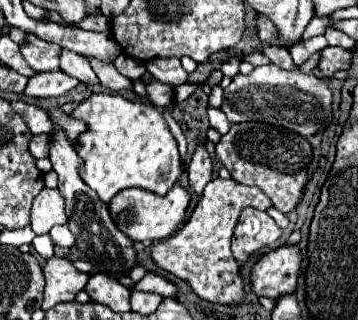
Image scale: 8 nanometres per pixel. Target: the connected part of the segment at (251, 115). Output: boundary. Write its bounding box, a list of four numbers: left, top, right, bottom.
[221,65,333,137]

